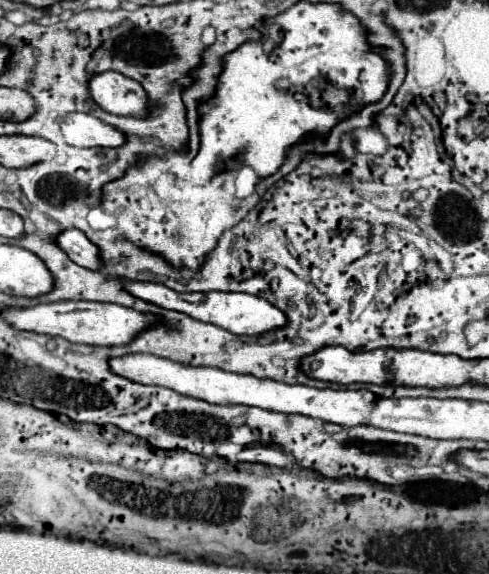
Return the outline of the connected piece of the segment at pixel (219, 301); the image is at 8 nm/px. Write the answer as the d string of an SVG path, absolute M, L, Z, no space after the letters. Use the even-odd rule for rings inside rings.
M121 279L121 283L123 283L123 289L127 289L127 293L131 293L133 297L159 305L163 309L173 309L173 311L185 313L185 315L205 321L205 323L219 325L235 335L261 335L261 333L279 329L287 323L287 317L283 311L279 311L269 301L249 295L249 293L217 293L217 291L213 291L213 293L177 293L159 283L143 283L143 281L129 281L129 279Z

